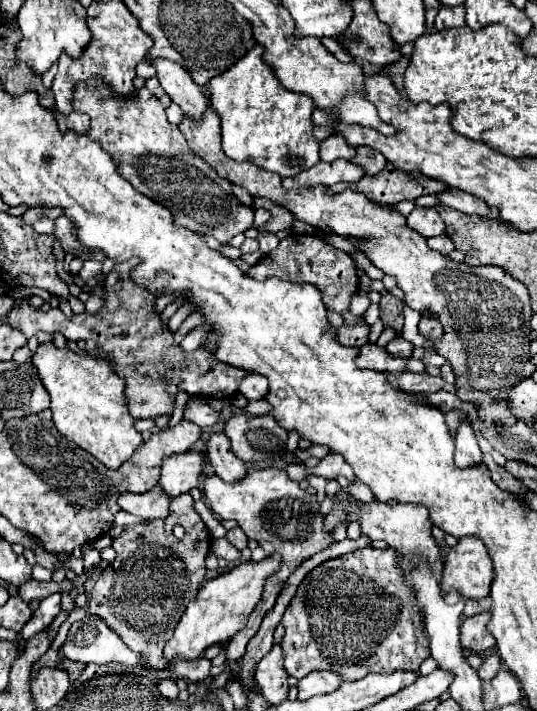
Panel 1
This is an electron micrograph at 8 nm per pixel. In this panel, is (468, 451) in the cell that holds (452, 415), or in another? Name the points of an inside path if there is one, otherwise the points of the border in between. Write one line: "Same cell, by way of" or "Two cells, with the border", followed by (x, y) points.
Two cells, with the border (454, 439), (456, 438), (457, 428), (464, 421), (470, 421)

